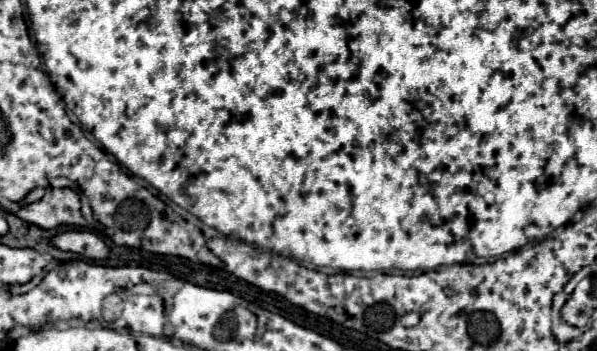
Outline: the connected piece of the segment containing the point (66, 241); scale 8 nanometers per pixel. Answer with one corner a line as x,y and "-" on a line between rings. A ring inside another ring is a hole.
68,231
68,233
56,235
54,243
62,251
74,251
78,255
84,255
84,257
96,259
96,261
108,259
108,255
110,255
108,245
90,231

